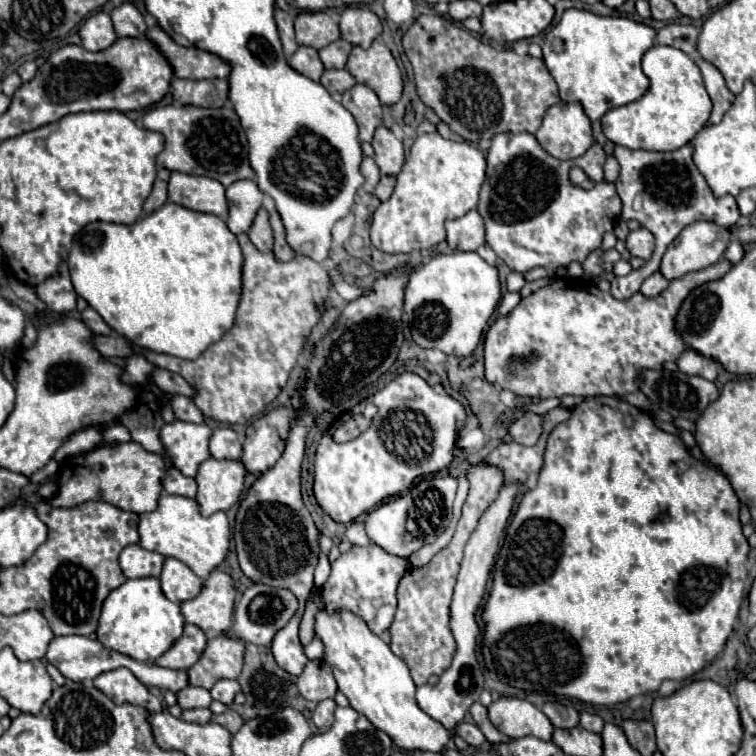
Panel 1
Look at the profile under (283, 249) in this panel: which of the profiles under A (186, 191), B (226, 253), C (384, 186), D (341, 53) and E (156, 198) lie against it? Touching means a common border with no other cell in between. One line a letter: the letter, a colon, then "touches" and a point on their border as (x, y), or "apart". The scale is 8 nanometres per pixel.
A: apart
B: apart
C: apart
D: apart
E: apart

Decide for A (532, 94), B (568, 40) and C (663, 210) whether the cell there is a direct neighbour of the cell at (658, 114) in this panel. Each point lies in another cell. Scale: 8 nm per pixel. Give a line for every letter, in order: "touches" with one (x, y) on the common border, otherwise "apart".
A: apart
B: touches (646, 90)
C: touches (652, 150)

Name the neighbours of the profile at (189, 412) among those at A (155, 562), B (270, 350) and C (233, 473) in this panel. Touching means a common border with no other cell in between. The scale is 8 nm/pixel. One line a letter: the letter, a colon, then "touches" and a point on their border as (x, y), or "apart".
A: apart
B: touches (199, 409)
C: apart

